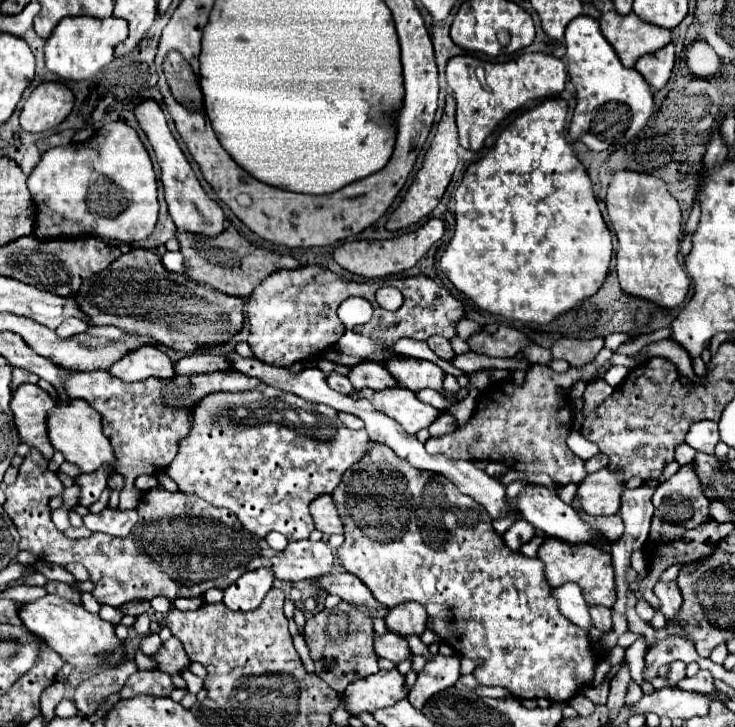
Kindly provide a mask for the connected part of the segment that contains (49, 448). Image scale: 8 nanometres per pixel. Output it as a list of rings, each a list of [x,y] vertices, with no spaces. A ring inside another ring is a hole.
[[[23,383],[11,399],[11,411],[15,415],[15,425],[19,437],[29,447],[39,449],[47,459],[53,457],[55,449],[47,435],[49,411],[57,407],[57,399],[45,393],[39,385]]]

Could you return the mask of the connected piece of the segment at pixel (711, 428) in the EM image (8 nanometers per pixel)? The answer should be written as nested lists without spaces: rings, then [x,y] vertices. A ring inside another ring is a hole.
[[[699,421],[699,423],[693,423],[691,429],[689,429],[689,433],[687,433],[685,443],[691,445],[699,453],[715,455],[715,445],[719,443],[717,423],[715,421]]]

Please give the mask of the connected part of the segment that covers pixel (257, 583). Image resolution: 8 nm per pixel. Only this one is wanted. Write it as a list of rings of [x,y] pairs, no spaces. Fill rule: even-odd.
[[[269,569],[249,571],[225,589],[223,603],[233,611],[251,611],[261,605],[263,597],[273,585],[273,579],[275,577],[269,573]]]

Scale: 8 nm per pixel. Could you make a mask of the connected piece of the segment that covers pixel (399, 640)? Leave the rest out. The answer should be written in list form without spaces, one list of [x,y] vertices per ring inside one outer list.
[[[389,631],[383,637],[375,635],[375,651],[379,657],[385,657],[393,663],[401,663],[413,655],[413,651],[409,649],[409,643],[403,637],[397,637],[395,633],[389,633]]]

